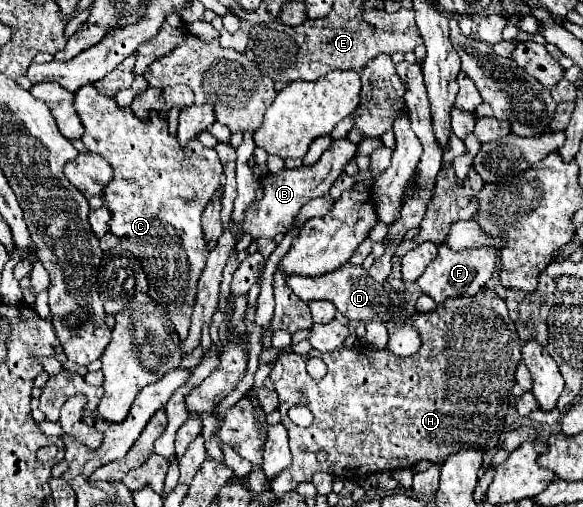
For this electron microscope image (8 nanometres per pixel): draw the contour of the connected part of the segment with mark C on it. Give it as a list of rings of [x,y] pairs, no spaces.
[[[92,83],[80,87],[74,93],[74,109],[80,115],[80,121],[84,125],[82,143],[90,153],[104,157],[114,169],[114,177],[104,187],[104,193],[102,193],[104,205],[112,211],[108,231],[118,235],[120,245],[140,259],[142,269],[150,283],[148,295],[168,311],[176,333],[180,335],[180,340],[183,342],[190,327],[196,283],[208,257],[206,241],[200,227],[200,215],[206,209],[210,197],[220,187],[222,163],[214,149],[200,145],[196,139],[188,141],[188,145],[182,151],[182,145],[178,143],[176,135],[170,135],[168,121],[164,117],[160,117],[156,111],[150,111],[150,119],[142,121],[134,115],[132,107],[120,107],[114,97],[102,95],[100,91],[96,91]]]

